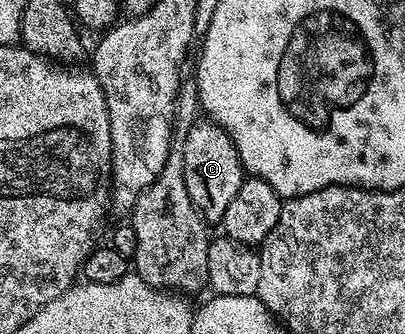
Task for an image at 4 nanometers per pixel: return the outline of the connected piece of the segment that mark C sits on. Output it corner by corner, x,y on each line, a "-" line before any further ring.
208,118
198,119
183,133
185,145
180,145
183,154
183,170
187,194
191,194
191,202
201,215
209,222
220,222
227,206
231,206
231,198
239,194
239,186
243,179
241,159
235,150
235,142
223,130

